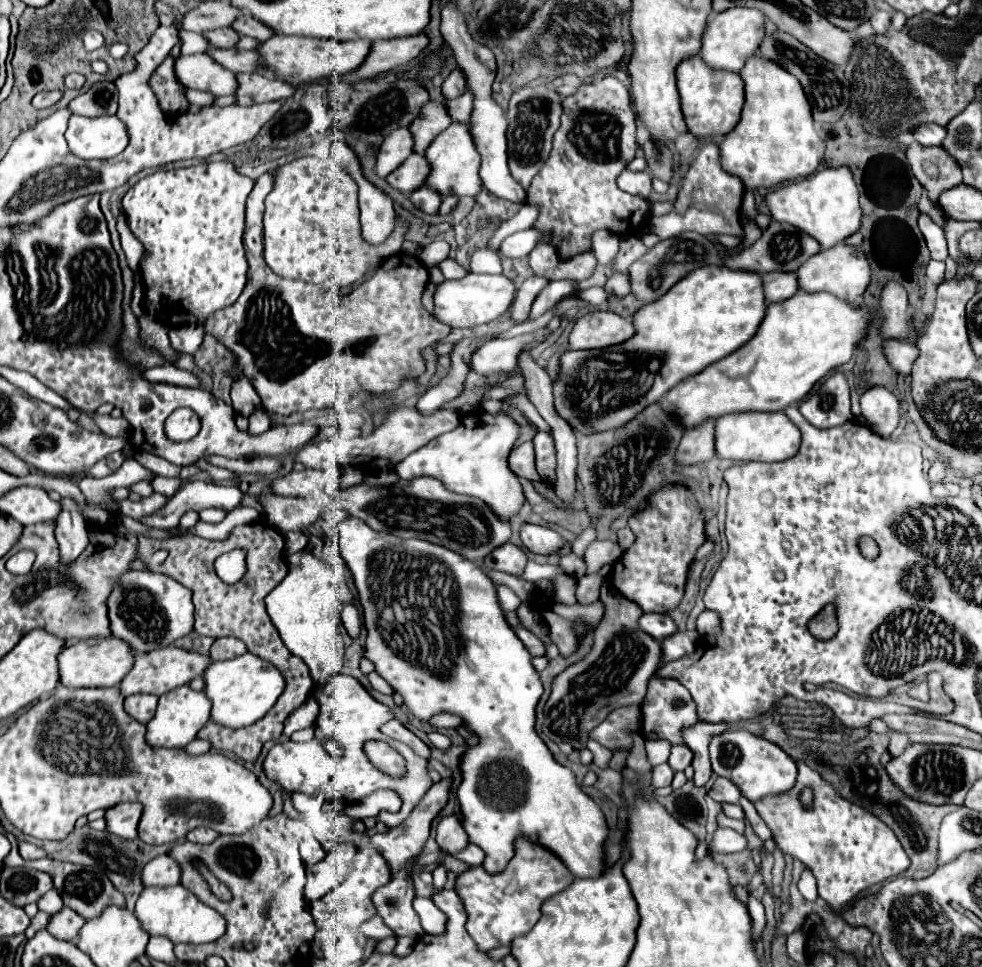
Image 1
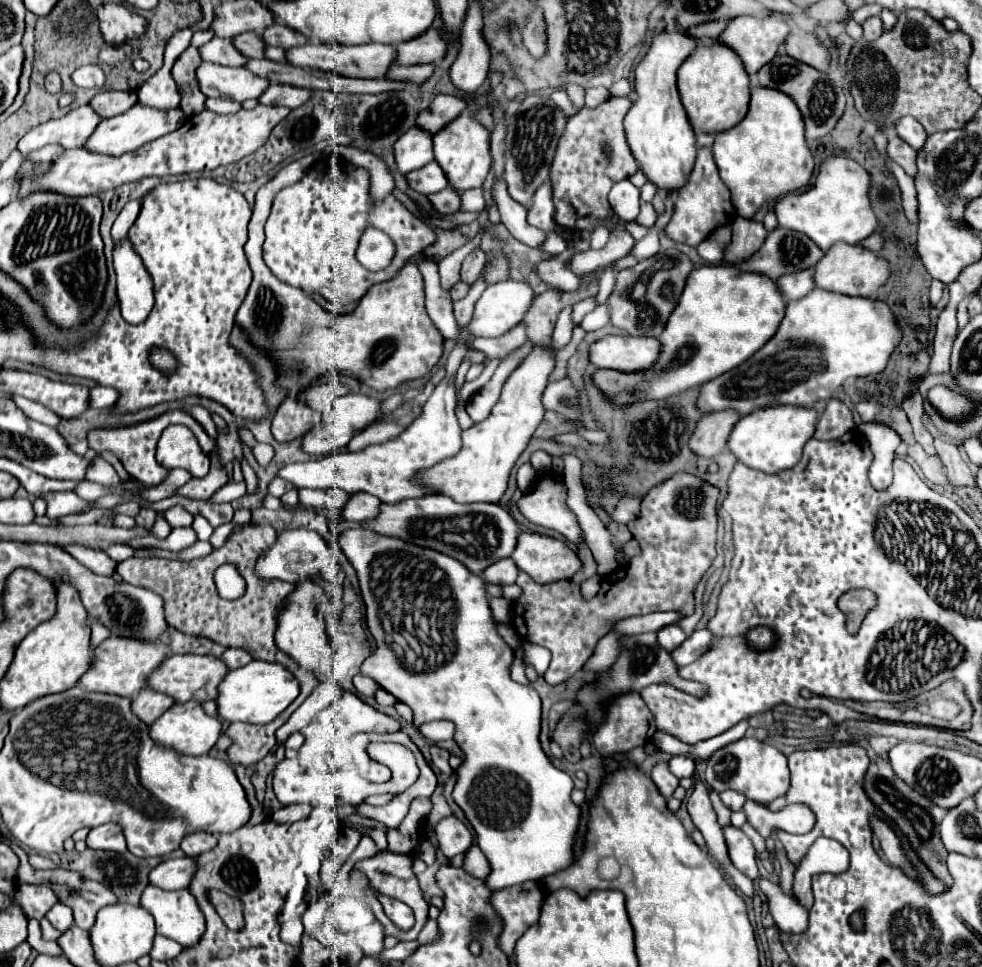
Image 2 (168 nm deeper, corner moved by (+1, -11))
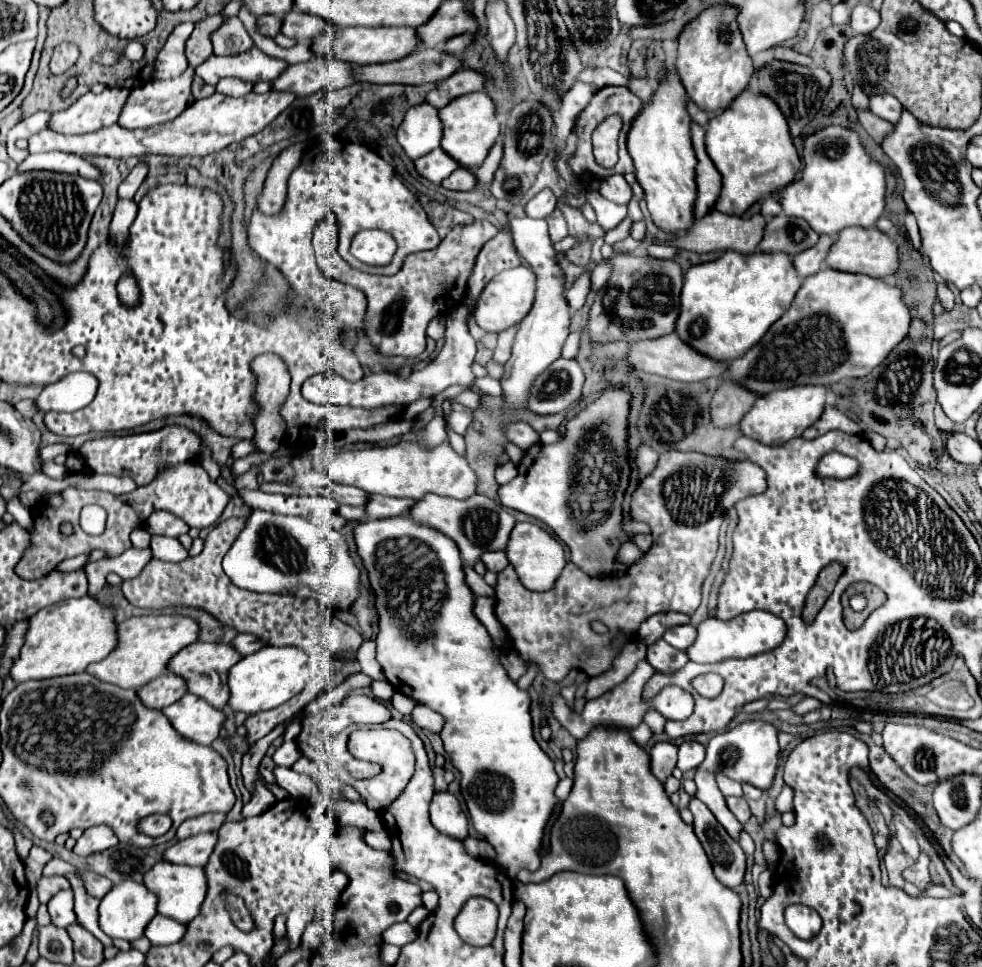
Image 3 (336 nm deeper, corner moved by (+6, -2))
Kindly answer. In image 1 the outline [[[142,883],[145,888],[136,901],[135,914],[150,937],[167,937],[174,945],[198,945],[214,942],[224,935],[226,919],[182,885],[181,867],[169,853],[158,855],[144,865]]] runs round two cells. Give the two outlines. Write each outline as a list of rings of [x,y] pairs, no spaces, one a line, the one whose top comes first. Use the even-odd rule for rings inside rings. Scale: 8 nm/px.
[[[164,853],[149,860],[142,872],[143,886],[168,887],[181,883],[181,867],[178,861]]]
[[[182,883],[168,887],[145,887],[136,901],[135,914],[147,935],[170,938],[174,945],[214,942],[223,936],[226,930],[226,919],[201,902]]]

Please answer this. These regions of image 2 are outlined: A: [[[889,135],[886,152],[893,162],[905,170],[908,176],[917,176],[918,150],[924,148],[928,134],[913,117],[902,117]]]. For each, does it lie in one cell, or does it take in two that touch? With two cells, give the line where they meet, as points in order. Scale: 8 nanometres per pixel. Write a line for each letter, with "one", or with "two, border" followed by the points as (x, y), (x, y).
A: two, border (893, 133), (905, 141), (917, 150)

